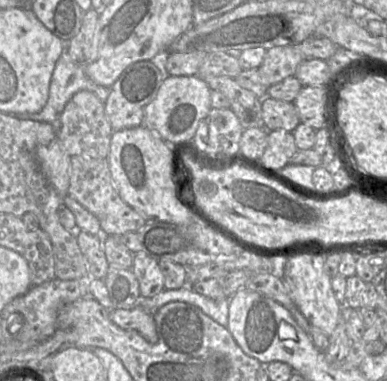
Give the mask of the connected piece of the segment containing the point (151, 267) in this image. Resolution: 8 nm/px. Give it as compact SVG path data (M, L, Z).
M144 253L134 254L132 272L139 282L142 297L152 298L165 289L158 262L152 257Z

